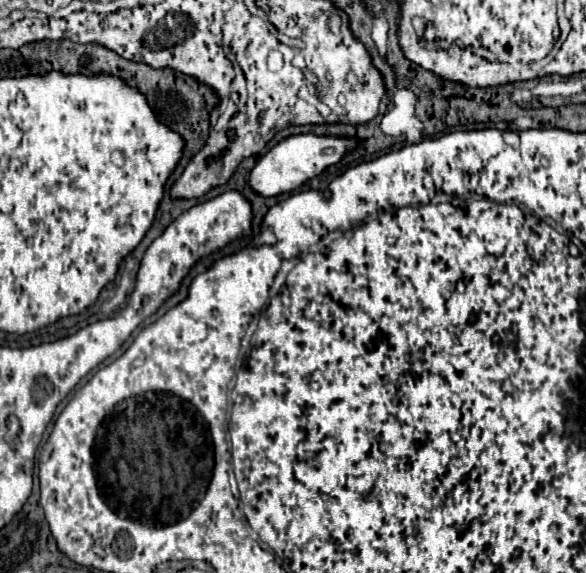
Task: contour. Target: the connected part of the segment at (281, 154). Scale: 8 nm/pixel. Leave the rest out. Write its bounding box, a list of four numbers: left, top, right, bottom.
[248,134,356,198]

